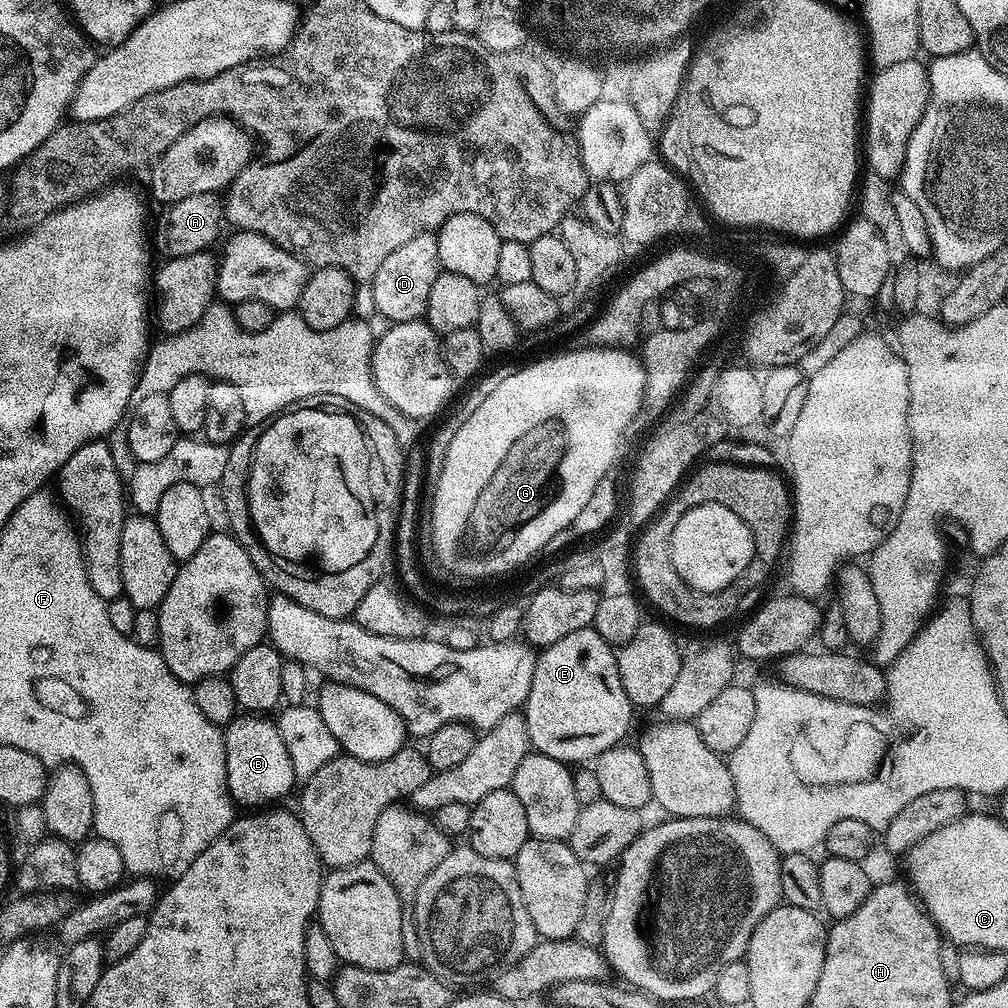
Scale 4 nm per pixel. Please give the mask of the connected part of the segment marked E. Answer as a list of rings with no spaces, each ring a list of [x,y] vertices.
[[[589,626],[574,630],[574,634],[558,638],[558,642],[537,655],[534,682],[530,682],[530,694],[522,709],[528,727],[528,743],[535,751],[562,760],[569,766],[595,761],[596,757],[627,737],[624,735],[632,724],[632,712],[634,706],[630,698],[626,698],[626,690],[622,690],[622,678],[618,678],[618,662],[613,645],[606,643],[595,628]]]

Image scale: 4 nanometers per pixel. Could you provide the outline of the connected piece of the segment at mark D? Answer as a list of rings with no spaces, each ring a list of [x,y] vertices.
[[[430,232],[418,234],[410,238],[410,242],[398,246],[398,250],[393,250],[382,266],[378,266],[378,274],[370,281],[372,304],[392,324],[419,320],[430,298],[430,286],[434,286],[434,278],[438,278],[441,271],[435,235]]]

